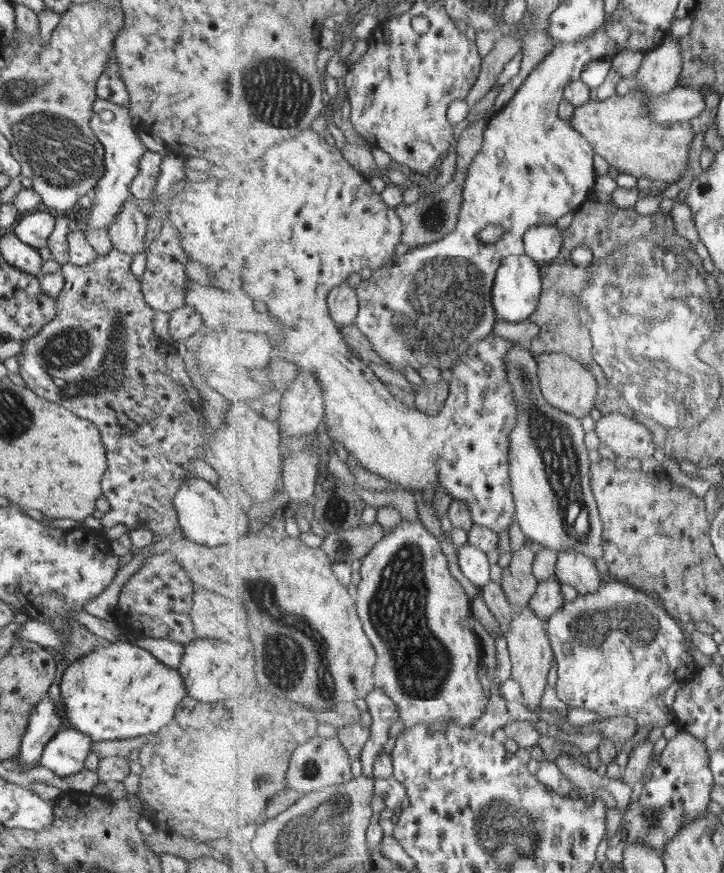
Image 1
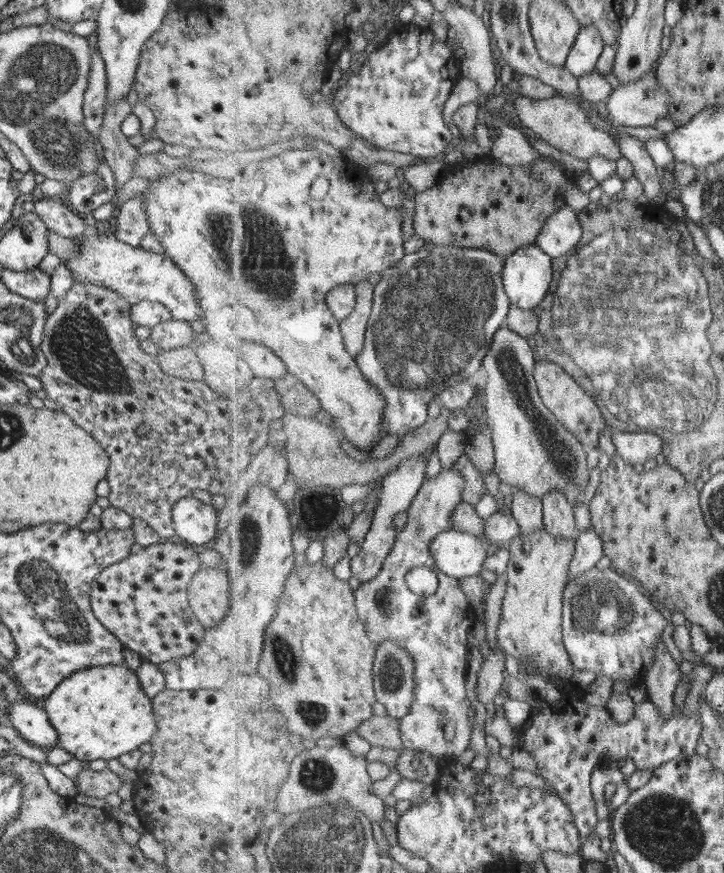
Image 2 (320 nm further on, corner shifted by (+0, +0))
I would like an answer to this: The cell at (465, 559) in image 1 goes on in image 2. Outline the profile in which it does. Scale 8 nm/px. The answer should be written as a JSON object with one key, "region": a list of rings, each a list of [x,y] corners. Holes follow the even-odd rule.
{"region":[[[449,530],[430,544],[436,565],[453,578],[479,575],[487,557],[487,544],[473,534]]]}

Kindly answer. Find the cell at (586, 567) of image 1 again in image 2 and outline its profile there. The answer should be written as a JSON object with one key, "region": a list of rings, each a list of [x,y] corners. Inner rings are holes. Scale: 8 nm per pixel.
{"region":[[[550,490],[542,500],[544,524],[552,537],[572,539],[575,534],[573,503],[563,491]]]}

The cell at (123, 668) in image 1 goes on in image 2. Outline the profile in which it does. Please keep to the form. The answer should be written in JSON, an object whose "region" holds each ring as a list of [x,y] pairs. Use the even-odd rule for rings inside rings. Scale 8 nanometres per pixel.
{"region":[[[125,663],[89,667],[71,673],[43,698],[40,705],[45,709],[49,724],[55,729],[56,746],[80,761],[99,760],[99,758],[107,761],[117,758],[125,752],[137,749],[139,744],[149,742],[156,729],[152,701],[142,691],[135,672],[128,670]]]}

